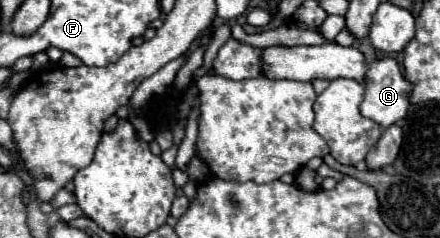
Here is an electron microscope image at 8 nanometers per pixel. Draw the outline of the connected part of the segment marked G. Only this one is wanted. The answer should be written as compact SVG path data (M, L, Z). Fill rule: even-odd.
M379 58L367 64L367 74L365 74L365 98L361 102L361 114L365 118L375 120L381 128L387 128L401 118L405 118L407 108L409 108L409 98L413 92L413 84L403 76L401 66L395 58Z

